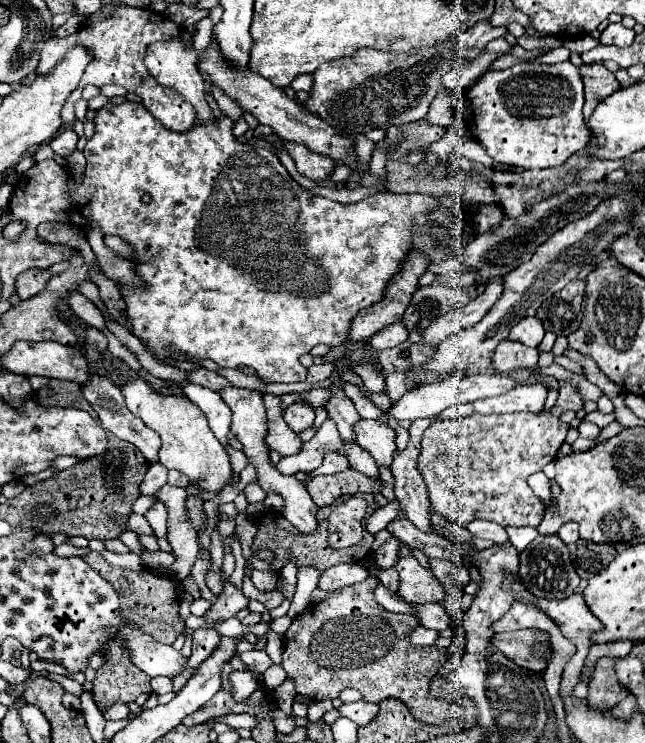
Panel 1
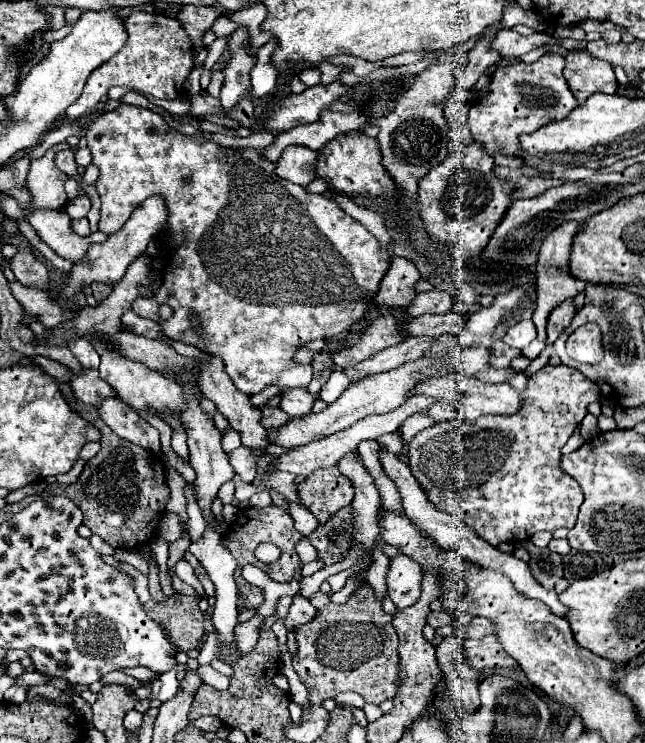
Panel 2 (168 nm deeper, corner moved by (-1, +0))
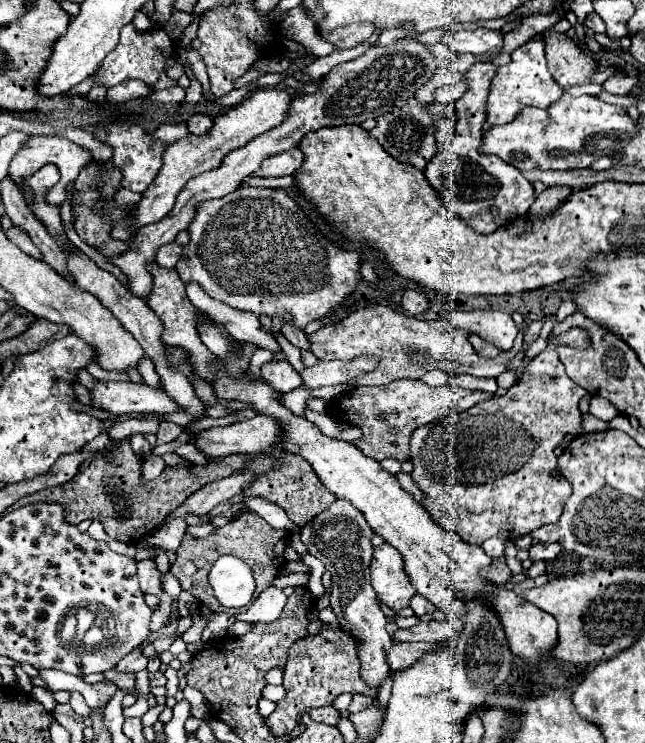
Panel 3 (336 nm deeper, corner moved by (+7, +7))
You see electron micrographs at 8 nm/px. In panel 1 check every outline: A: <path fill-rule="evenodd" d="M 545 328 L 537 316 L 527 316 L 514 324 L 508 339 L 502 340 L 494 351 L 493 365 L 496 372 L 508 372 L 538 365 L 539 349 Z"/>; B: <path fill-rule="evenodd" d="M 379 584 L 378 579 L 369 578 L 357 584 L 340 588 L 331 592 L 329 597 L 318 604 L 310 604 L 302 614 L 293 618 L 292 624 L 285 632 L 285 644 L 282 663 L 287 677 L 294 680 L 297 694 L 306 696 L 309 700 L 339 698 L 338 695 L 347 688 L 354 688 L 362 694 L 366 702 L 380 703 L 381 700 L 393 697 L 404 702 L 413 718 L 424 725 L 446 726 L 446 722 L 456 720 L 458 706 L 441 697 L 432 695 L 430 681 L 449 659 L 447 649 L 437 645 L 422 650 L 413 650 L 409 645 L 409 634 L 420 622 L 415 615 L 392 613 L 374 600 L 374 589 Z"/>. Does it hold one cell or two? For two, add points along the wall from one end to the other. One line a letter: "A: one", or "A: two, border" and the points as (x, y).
A: two, border (508, 339), (517, 340), (526, 346), (536, 348)
B: one

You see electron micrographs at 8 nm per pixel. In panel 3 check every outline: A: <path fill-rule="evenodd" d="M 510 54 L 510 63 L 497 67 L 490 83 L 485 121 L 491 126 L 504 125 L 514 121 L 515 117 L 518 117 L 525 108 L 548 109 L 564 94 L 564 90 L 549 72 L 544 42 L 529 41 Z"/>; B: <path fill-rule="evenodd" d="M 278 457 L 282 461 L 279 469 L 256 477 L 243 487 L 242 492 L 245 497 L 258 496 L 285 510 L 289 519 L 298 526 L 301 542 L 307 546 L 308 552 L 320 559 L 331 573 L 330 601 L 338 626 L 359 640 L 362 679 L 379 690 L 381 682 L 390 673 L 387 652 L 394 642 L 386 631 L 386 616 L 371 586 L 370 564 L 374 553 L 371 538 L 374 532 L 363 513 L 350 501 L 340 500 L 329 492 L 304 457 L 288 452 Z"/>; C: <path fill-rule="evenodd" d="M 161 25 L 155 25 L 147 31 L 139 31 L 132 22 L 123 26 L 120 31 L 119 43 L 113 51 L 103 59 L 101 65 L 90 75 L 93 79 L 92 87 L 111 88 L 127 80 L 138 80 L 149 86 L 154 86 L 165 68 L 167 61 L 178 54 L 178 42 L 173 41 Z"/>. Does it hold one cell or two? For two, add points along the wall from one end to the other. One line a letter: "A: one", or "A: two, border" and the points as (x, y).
A: one
B: two, border (338, 499), (318, 515), (299, 529)
C: one

